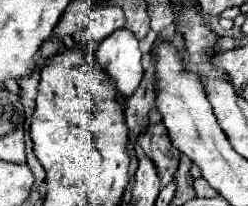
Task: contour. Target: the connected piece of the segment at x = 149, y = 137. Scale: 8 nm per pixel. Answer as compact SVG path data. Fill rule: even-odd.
M163 124L147 126L137 136L137 144L155 162L159 178L161 178L161 186L167 186L177 172L179 152L169 144L169 138L165 134L165 126Z

